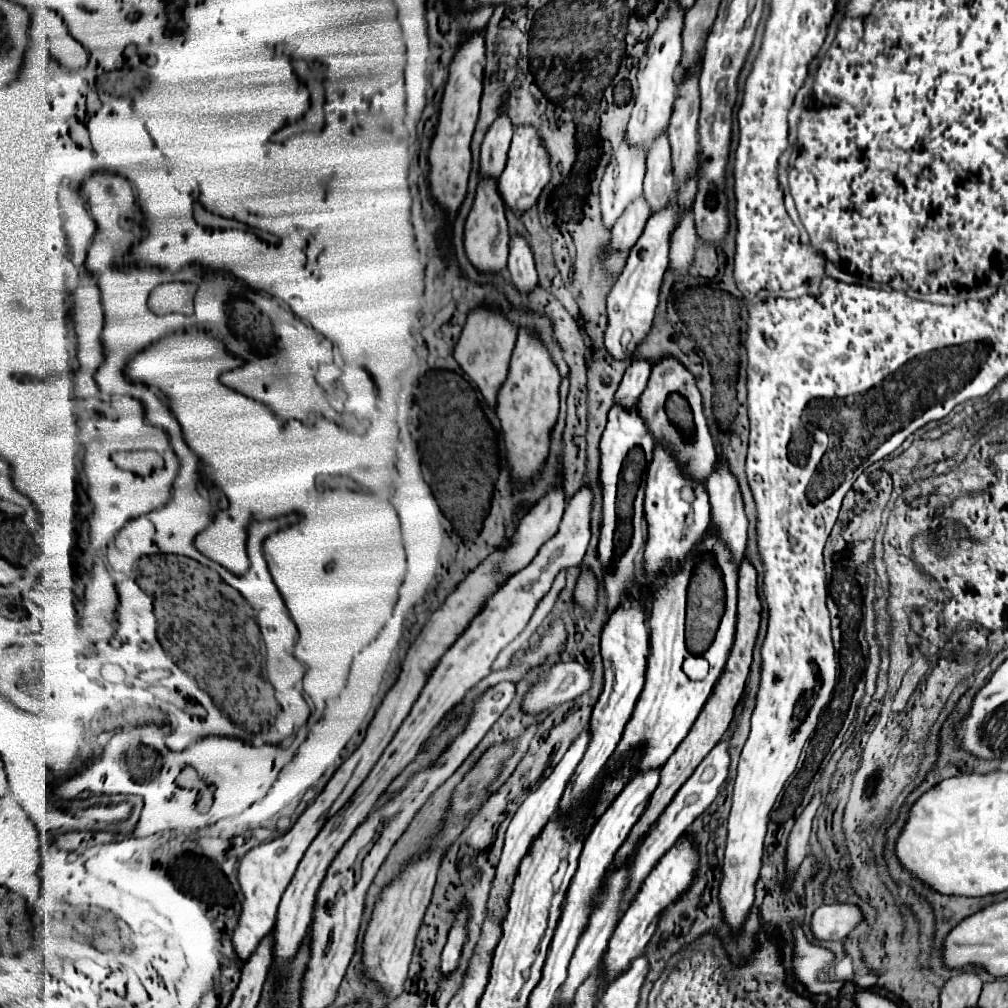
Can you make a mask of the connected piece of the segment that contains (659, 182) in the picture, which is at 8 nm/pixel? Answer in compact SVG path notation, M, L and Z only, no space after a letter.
M663 134L651 144L647 152L647 174L643 184L643 196L651 212L659 212L671 202L673 192L675 192L675 182L673 182L671 150L667 134Z

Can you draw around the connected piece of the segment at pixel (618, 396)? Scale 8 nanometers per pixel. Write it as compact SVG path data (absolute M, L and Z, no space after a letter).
M635 360L627 368L619 390L615 392L615 404L623 406L623 408L633 408L639 402L645 386L647 386L649 374L651 374L651 362Z

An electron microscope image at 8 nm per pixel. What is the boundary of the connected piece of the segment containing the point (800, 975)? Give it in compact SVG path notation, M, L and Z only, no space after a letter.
M793 924L793 974L799 984L807 988L809 994L827 994L837 996L843 988L843 982L819 982L817 974L829 962L833 962L833 954L821 946L811 944L801 926Z

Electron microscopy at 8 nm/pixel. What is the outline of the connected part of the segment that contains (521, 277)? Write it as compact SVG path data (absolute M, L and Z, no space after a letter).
M511 236L511 250L509 250L509 264L513 286L521 294L531 294L539 280L537 280L537 270L533 262L533 254L529 250L529 244L523 236Z

